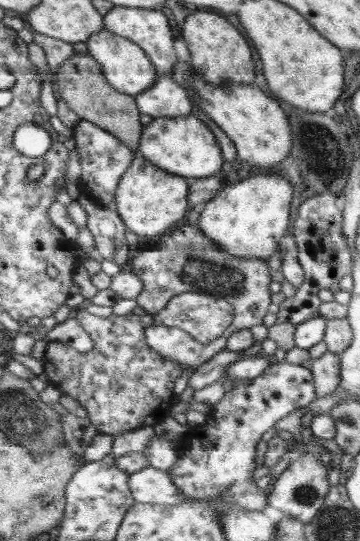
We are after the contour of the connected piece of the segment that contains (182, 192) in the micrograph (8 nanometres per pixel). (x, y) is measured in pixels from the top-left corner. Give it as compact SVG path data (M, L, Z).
M136 151L135 161L124 172L123 179L119 181L119 188L115 190L114 202L127 229L144 237L170 231L170 227L180 221L188 211L188 193L188 183L184 177L160 169L142 156L140 151Z

